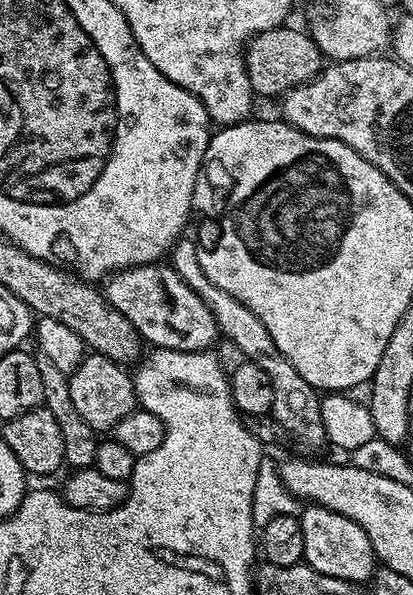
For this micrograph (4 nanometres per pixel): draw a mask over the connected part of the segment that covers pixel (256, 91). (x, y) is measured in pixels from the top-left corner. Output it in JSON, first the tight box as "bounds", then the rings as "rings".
{"bounds":[244,24,326,98],"rings":[[[285,24],[257,34],[246,47],[244,63],[250,76],[253,95],[268,98],[271,94],[283,96],[289,90],[298,88],[307,82],[313,82],[320,76],[326,65],[326,59],[320,53],[318,44],[311,34],[303,29],[295,30],[292,24]]]}

